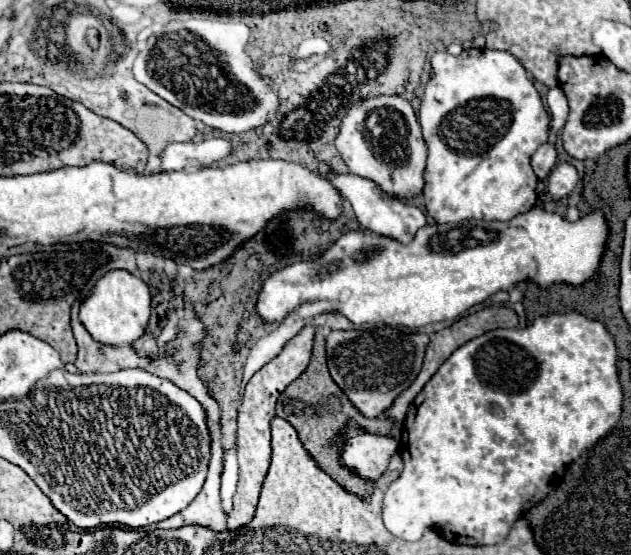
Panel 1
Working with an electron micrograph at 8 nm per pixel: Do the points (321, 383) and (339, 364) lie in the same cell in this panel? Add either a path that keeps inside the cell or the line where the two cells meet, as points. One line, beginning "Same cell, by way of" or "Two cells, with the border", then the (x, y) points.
Two cells, with the border (326, 330), (325, 349), (327, 352), (327, 365), (334, 382), (340, 386), (344, 394), (348, 396), (352, 404), (364, 416), (368, 418), (385, 417)

